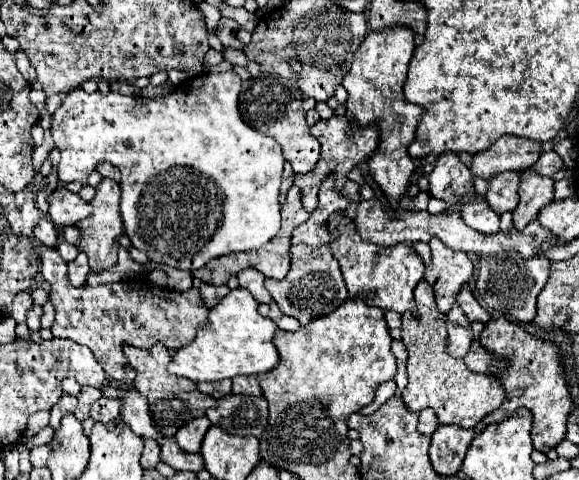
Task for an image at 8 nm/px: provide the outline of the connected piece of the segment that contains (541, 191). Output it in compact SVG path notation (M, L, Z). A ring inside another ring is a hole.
M534 168L520 172L520 204L514 210L514 226L522 230L530 220L534 220L546 204L554 200L554 180L542 176Z

